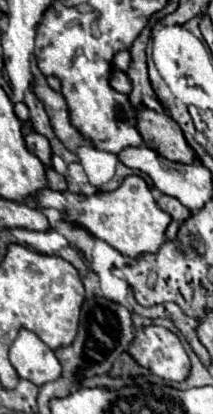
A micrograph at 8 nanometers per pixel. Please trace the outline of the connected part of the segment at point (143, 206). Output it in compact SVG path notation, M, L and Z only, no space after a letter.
M128 176L116 190L112 192L96 192L92 196L74 194L74 192L54 192L50 188L40 190L36 196L38 208L56 208L66 212L72 222L84 226L92 236L108 242L120 254L138 258L146 252L156 252L166 242L166 226L170 224L170 216L162 212L152 198L150 188L140 176Z

